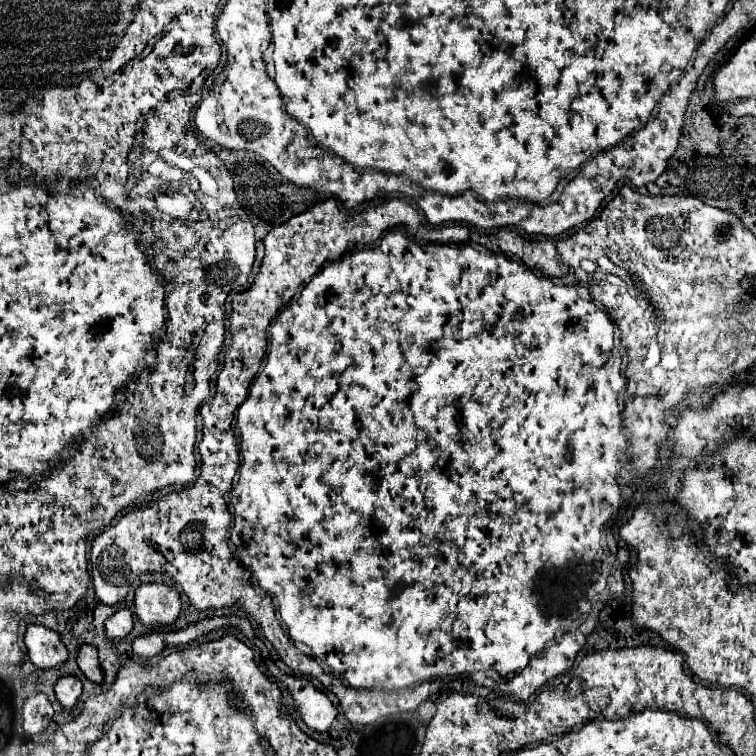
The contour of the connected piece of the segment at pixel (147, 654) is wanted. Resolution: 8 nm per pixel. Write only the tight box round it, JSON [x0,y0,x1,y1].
[134,633,164,659]

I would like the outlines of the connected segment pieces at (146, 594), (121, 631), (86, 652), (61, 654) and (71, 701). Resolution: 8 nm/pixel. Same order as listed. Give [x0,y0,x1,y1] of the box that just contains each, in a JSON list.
[[134,583,180,627],[106,609,132,641],[78,645,104,685],[24,625,68,669],[54,677,82,709]]

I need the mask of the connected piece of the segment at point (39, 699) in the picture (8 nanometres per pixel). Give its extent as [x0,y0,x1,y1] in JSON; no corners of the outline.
[22,693,54,737]

